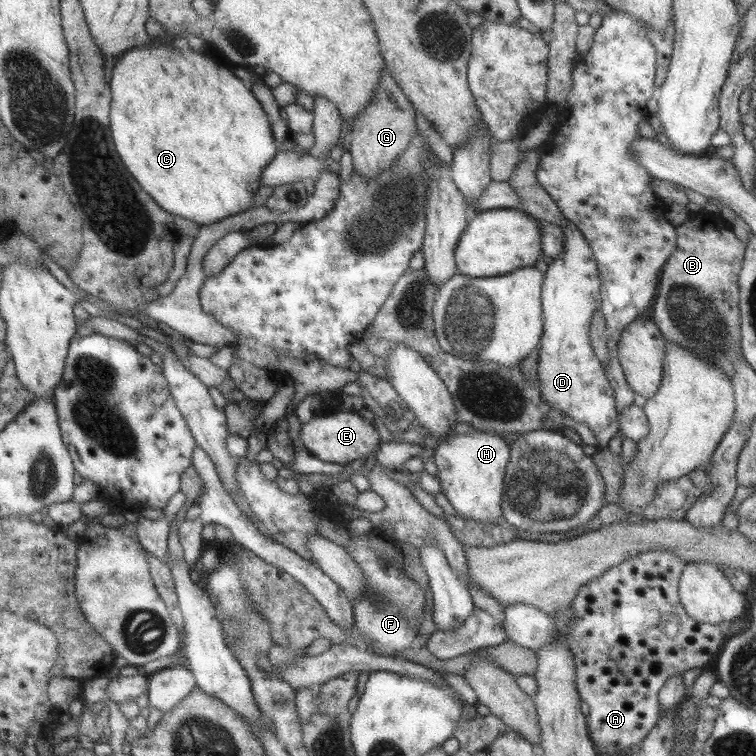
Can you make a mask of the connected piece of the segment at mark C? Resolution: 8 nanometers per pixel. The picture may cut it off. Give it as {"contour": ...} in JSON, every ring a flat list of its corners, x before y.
{"contour":[[166,41,133,48,117,58,110,82,111,111,109,117,111,132,115,149,121,156,126,168,138,180,138,184,158,202,160,208,163,208,170,214,182,216,186,220,192,220,200,227,204,224,212,224,234,214,250,210,258,205,255,204,254,199,258,188,261,186,264,168,270,164,270,161,277,153,271,122,268,120,268,115,266,115,262,104,254,97,251,87,242,82,231,71,231,68,216,63,213,54,215,51,218,51,218,48,208,41,206,41,206,45,208,46,205,50,207,54,204,54,204,52,200,53,191,48,183,50]]}

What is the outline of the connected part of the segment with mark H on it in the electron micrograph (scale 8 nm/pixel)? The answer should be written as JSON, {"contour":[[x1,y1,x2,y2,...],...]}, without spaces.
{"contour":[[476,429,440,441,433,455,443,493,464,518,498,525,503,517,503,496,507,486,504,478,511,459,511,448,494,431]]}

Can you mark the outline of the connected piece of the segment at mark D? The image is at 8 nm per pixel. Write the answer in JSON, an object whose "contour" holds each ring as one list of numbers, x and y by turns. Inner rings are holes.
{"contour":[[570,220,561,224,565,234,565,247,554,258,546,270,542,287,542,318,543,336,540,339,540,357,538,357,537,376,540,381,539,389,542,399,556,411,574,419,576,422,588,425,596,435,599,446,608,449,608,441,619,434,619,419,616,412,615,390,610,385,604,366,593,352,590,342,590,329,595,310,601,308,601,278,599,268,594,258,591,246,586,242,584,235]]}

